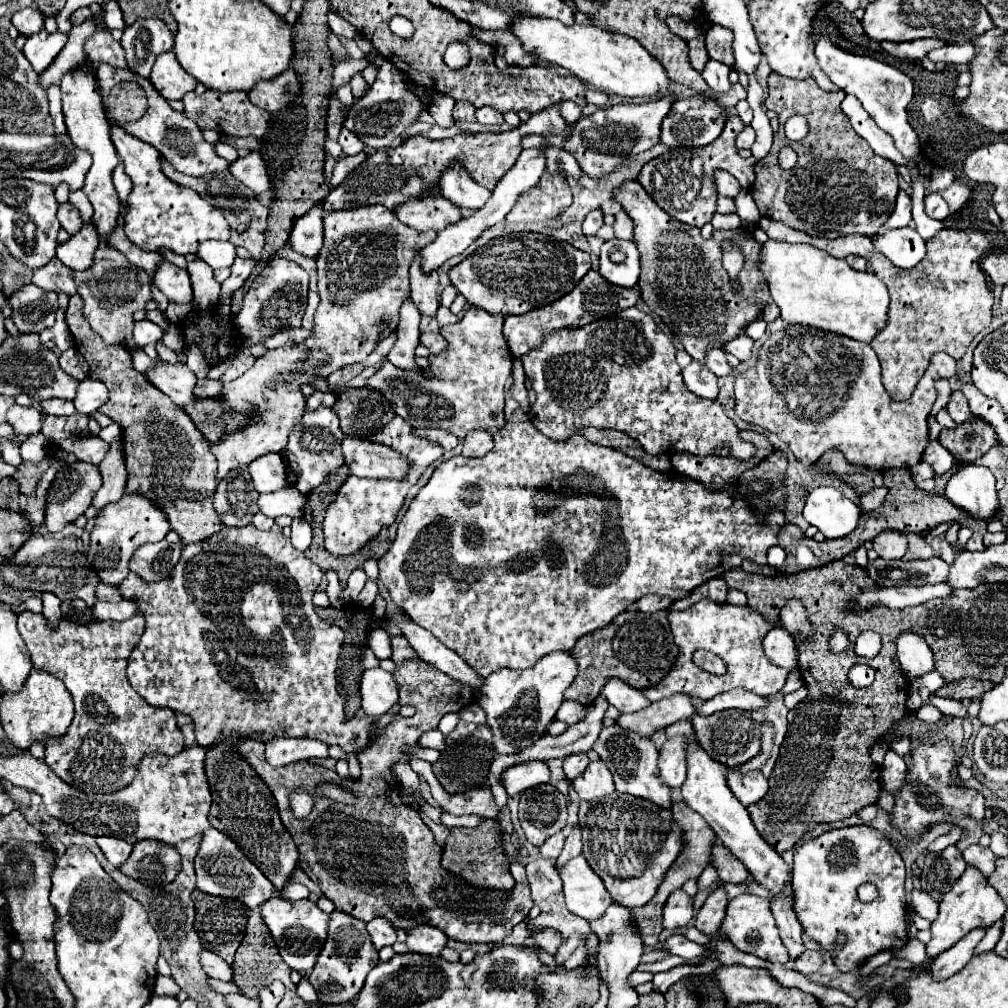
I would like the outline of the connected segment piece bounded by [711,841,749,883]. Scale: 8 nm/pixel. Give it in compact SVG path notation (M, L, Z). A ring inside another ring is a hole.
M713 841L711 849L711 865L717 869L721 881L725 883L745 883L749 879L747 869L739 863L719 841Z

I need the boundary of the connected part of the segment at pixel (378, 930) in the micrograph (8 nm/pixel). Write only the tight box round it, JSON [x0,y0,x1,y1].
[367,919,395,949]

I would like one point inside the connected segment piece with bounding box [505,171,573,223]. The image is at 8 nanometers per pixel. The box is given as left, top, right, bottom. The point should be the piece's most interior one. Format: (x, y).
(551, 196)

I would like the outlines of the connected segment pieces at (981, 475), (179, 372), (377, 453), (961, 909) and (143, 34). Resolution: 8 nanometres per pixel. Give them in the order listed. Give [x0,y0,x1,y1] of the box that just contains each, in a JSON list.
[[945,465,1001,521],[143,361,197,407],[341,437,407,479],[927,867,1007,957],[121,19,173,77]]

